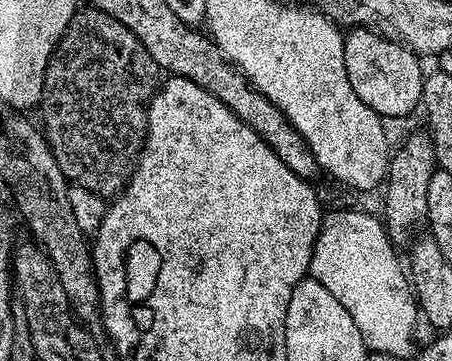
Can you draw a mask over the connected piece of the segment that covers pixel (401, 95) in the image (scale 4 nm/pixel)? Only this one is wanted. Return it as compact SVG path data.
M352 28L343 38L343 50L345 51L345 75L349 75L349 87L357 91L357 99L361 99L365 107L369 107L384 119L407 117L414 109L420 108L425 69L419 66L420 58L410 49L406 49L398 41L391 41L379 33L374 33L372 29Z

